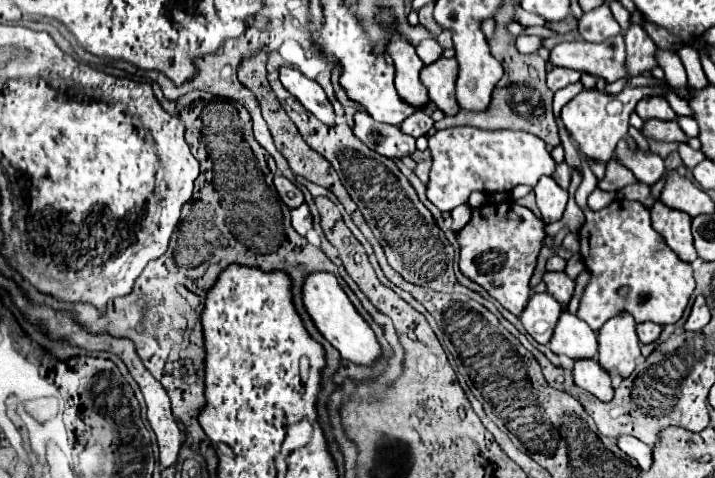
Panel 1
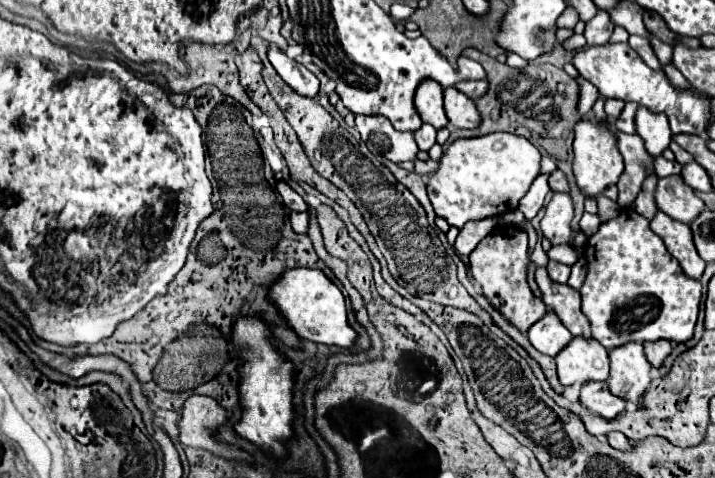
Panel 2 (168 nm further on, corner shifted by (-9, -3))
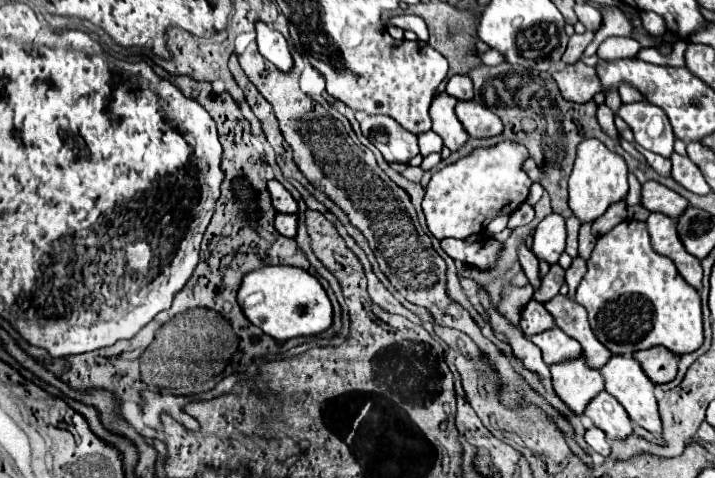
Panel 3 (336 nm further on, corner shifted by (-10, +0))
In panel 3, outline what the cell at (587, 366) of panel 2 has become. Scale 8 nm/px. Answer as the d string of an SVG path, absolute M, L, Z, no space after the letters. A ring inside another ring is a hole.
M578 357L578 361L566 361L564 365L552 365L550 373L556 395L576 415L582 415L588 403L604 389L600 371L586 369L586 365L582 365L582 357Z

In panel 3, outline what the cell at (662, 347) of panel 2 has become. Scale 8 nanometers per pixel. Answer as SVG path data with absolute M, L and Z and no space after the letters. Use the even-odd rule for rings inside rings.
M654 347L654 349L646 349L642 353L634 353L632 357L642 365L642 371L646 373L646 377L656 385L668 383L676 377L678 357L668 353L668 349Z

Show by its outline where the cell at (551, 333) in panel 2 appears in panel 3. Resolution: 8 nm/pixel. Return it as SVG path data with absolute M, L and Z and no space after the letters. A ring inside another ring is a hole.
M558 327L538 333L530 339L534 345L540 347L542 359L546 365L556 365L568 359L576 359L580 355L580 345L572 337L566 337Z

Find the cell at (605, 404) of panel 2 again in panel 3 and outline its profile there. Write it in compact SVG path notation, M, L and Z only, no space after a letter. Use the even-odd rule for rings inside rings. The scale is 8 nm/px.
M602 391L594 401L590 401L590 409L586 413L590 421L606 433L608 439L628 439L632 435L632 421L626 417L626 411L614 397L610 397L606 391Z

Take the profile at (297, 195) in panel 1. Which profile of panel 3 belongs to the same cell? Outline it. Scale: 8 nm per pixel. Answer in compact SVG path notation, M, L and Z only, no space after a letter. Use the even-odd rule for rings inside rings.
M268 181L268 191L270 191L270 199L272 199L272 207L278 211L278 213L296 213L298 211L298 205L296 201L292 199L292 195L276 181Z

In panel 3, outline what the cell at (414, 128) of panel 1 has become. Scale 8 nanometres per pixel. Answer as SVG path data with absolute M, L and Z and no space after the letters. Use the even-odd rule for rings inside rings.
M426 131L426 133L418 135L418 143L420 143L420 155L422 157L428 157L430 153L440 153L444 147L440 135L436 135L434 131Z

